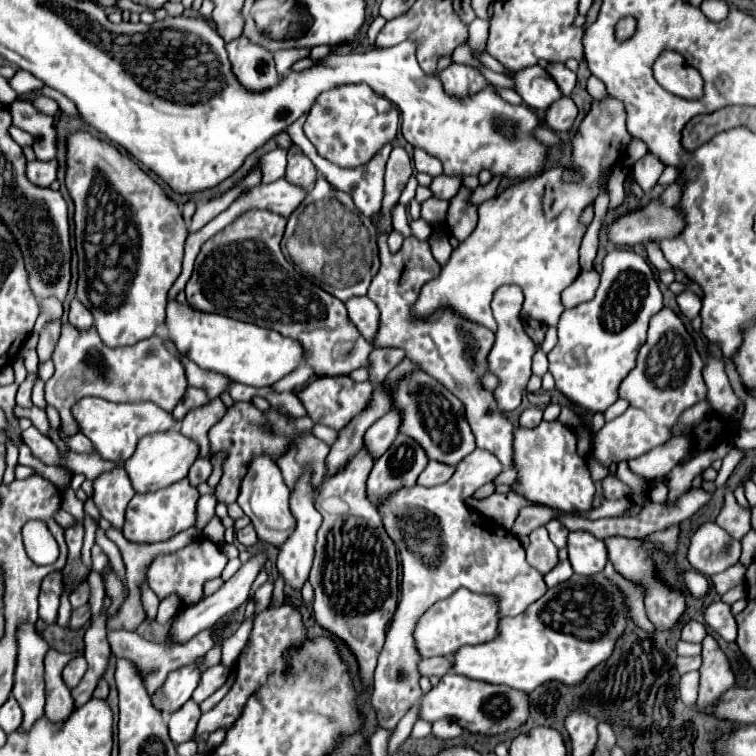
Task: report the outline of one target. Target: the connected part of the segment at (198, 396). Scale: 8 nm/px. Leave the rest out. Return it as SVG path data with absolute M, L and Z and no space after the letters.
M188 386L186 392L184 392L184 396L180 398L180 402L176 404L176 408L174 408L172 414L174 414L176 420L182 420L184 414L186 414L190 408L202 406L202 404L206 404L206 402L208 402L208 396L206 396L200 388L192 388L192 386Z

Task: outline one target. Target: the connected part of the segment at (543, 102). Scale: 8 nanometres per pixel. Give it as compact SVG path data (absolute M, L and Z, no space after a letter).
M540 66L522 68L512 72L510 78L514 80L514 90L522 96L524 104L534 110L546 110L548 104L562 96L552 76Z

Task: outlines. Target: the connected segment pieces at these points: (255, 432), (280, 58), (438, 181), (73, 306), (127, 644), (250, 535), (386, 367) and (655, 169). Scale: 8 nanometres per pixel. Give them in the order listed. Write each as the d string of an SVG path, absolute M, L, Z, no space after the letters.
M234 402L224 418L210 428L208 440L210 440L210 458L216 452L226 452L226 460L222 462L222 478L216 486L216 496L220 502L236 502L240 494L240 484L248 472L248 466L258 456L270 456L274 462L284 456L290 448L296 446L296 440L302 434L312 434L314 422L308 416L302 418L288 418L284 412L278 412L276 408L270 408L268 412L260 412L250 402Z
M290 48L290 50L278 50L274 56L276 56L276 68L280 68L280 74L286 76L290 72L290 66L300 60L300 58L306 58L308 56L308 48Z
M436 176L430 190L436 198L442 198L442 200L450 200L450 196L460 188L462 180L456 178L456 176Z
M76 298L70 302L70 314L68 314L68 318L70 318L70 324L76 326L76 328L80 328L80 330L90 328L92 322L94 322L90 310L80 300L76 300Z
M110 630L108 632L108 644L114 652L114 656L118 658L130 658L132 662L140 664L140 670L144 672L144 680L148 684L148 692L152 694L168 676L168 672L172 670L178 670L182 666L188 666L188 664L194 664L198 658L202 658L212 646L214 646L214 640L212 640L212 632L200 632L200 636L194 636L188 644L184 644L182 648L164 648L164 644L152 644L152 642L146 642L144 638L140 638L136 632L126 632L126 630Z
M248 524L246 528L242 528L242 530L238 530L236 532L236 538L240 540L240 544L244 544L244 546L254 546L258 540L256 540L256 532L254 532L254 528L252 528L252 524Z
M374 348L370 354L370 382L378 384L380 380L384 380L388 376L388 372L392 372L402 360L404 360L404 352L402 350L394 350L394 348Z
M648 152L642 160L638 160L638 162L634 164L634 178L636 178L638 186L648 194L648 192L652 192L652 188L656 186L656 182L658 182L658 178L660 178L662 170L664 170L664 166Z

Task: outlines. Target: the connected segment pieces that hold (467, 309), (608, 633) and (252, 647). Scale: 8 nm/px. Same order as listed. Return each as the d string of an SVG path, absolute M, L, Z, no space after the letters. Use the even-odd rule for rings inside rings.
M608 94L602 100L592 100L590 110L578 124L576 132L570 130L570 166L554 164L540 176L518 180L508 186L494 200L480 204L476 230L460 242L452 252L448 264L442 266L438 278L430 280L414 306L418 316L428 316L438 308L454 308L464 318L484 324L496 332L492 316L492 294L502 284L518 284L526 296L522 318L540 320L546 326L556 326L562 314L560 294L570 286L580 272L578 248L586 234L588 224L580 222L584 208L592 206L600 192L608 192L608 182L616 164L626 156L632 134L626 130L624 102ZM570 170L578 176L576 182L564 182L564 172ZM544 190L554 194L552 210L556 216L544 228L534 230L534 222L544 216Z
M602 572L594 576L572 574L570 580L550 588L540 600L528 606L526 612L514 618L500 620L500 636L488 644L464 646L454 654L454 672L484 680L490 684L506 684L516 690L532 692L546 682L562 682L564 686L580 684L592 668L606 662L612 656L618 638L624 634L628 624L628 600L622 590L610 582Z
M282 606L282 608L274 608L274 610L264 610L262 614L256 616L254 620L254 628L252 628L252 634L250 634L250 640L238 660L238 676L236 676L236 682L232 684L230 692L210 710L210 712L204 712L198 722L198 728L196 728L196 736L202 734L202 732L214 732L216 728L224 726L224 728L230 728L232 722L240 716L248 696L256 690L256 686L260 682L264 682L264 678L268 676L268 672L274 672L274 670L282 670L284 668L284 658L282 658L282 652L290 646L296 646L300 640L306 638L306 628L300 620L300 612L292 606Z

